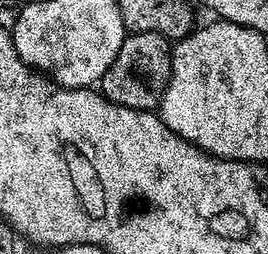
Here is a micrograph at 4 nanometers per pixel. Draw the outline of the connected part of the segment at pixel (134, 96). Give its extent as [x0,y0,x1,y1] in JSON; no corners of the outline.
[99,31,173,111]

